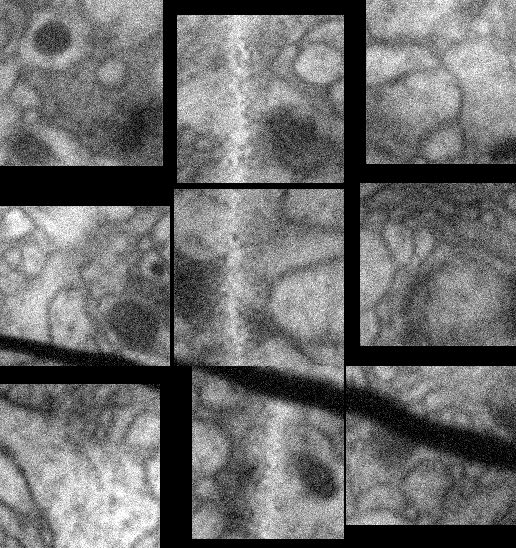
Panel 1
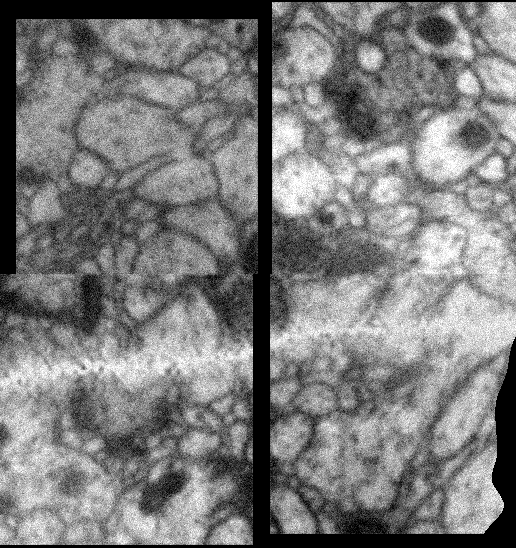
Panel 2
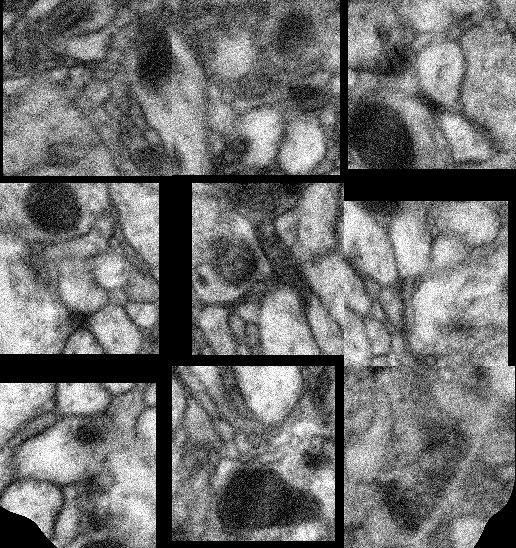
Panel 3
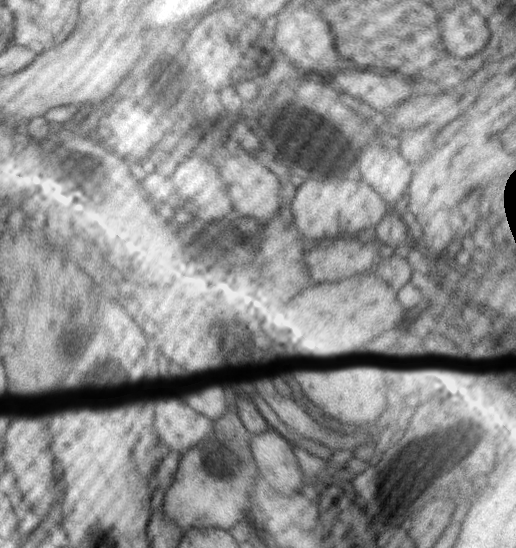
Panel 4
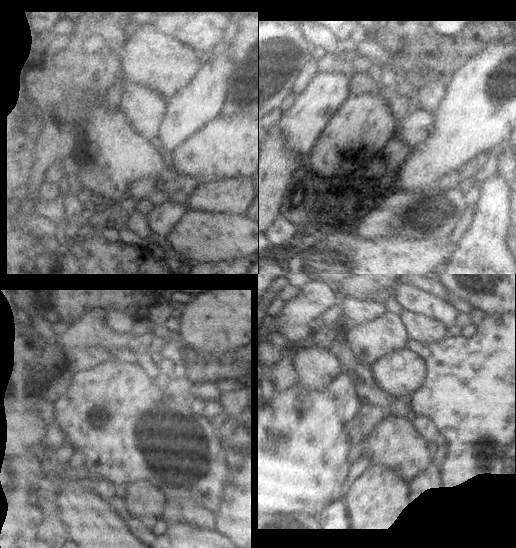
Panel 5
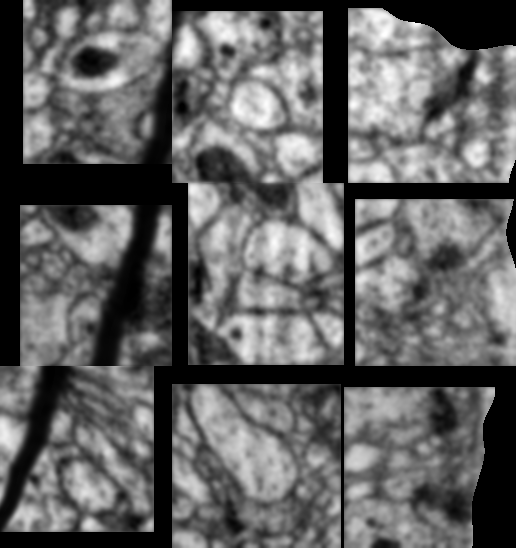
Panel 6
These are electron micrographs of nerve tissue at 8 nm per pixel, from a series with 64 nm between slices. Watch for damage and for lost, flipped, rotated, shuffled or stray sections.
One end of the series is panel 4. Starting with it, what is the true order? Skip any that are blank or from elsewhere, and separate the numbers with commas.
4, 3, 5, 6, 1, 2

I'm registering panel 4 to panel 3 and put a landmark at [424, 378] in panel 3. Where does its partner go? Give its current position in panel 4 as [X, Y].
[465, 292]

